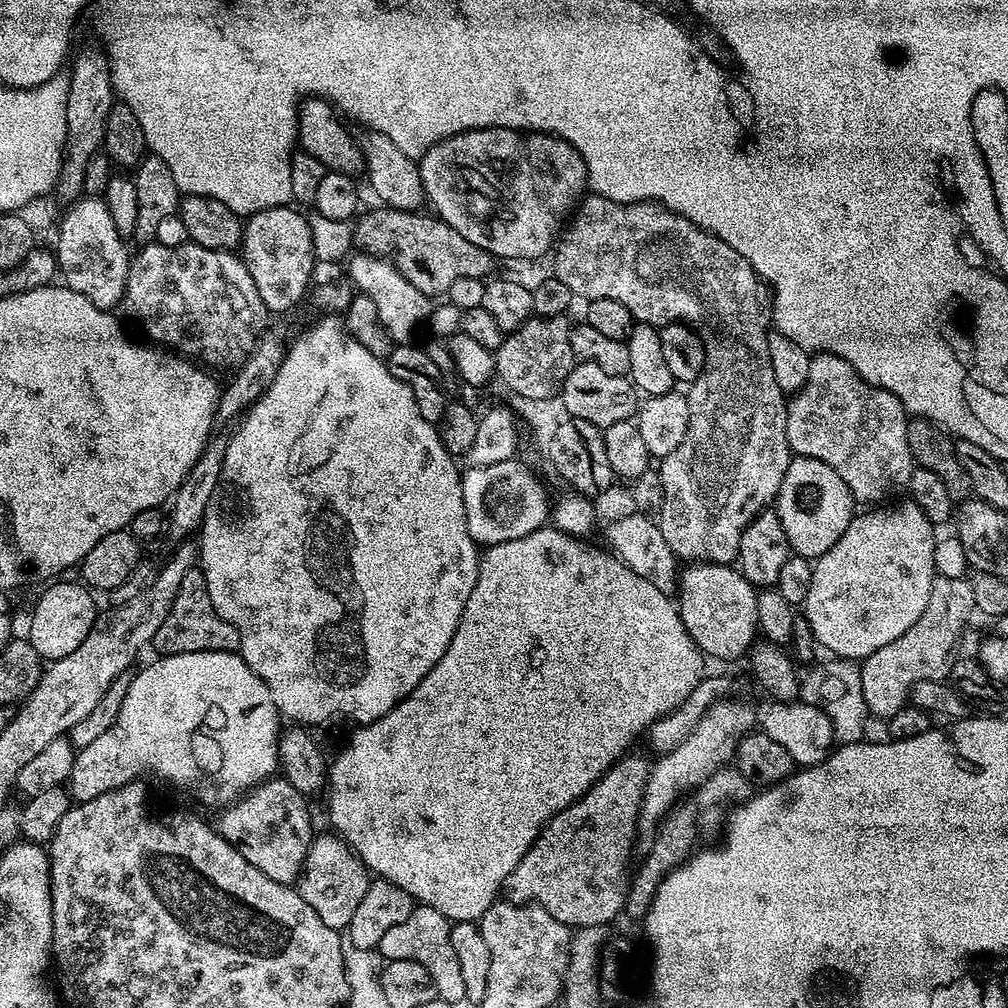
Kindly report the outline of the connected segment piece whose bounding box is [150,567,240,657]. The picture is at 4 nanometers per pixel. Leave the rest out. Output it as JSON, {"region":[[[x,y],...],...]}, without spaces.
{"region":[[[199,567],[192,568],[183,575],[179,583],[178,594],[170,614],[159,627],[151,640],[151,647],[156,647],[161,657],[174,654],[194,654],[195,652],[236,652],[240,646],[240,635],[218,610],[214,610],[214,602],[210,602],[210,590],[206,590],[206,578]]]}

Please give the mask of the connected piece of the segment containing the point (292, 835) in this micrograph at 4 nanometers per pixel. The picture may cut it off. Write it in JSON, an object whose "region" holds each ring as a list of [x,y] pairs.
{"region":[[[269,778],[221,811],[224,813],[220,816],[218,831],[226,842],[240,851],[250,866],[262,870],[266,878],[292,886],[299,881],[314,839],[308,804],[309,801],[294,790],[288,780]]]}

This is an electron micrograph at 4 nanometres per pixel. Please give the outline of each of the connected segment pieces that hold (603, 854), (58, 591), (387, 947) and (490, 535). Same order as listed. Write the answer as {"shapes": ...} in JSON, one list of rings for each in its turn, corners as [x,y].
{"shapes":[[[[625,755],[607,768],[573,804],[566,806],[554,819],[544,825],[540,837],[532,849],[510,870],[504,880],[502,896],[509,904],[537,904],[546,914],[558,918],[566,927],[573,930],[599,924],[612,924],[615,916],[624,912],[630,881],[630,869],[633,867],[632,847],[638,844],[637,824],[640,807],[649,776],[649,761],[640,756]]],[[[52,582],[47,585],[48,588],[36,600],[36,606],[32,610],[32,621],[28,624],[28,632],[26,639],[34,646],[34,650],[38,650],[40,659],[45,662],[51,662],[64,658],[77,650],[78,646],[85,641],[86,636],[90,633],[90,628],[94,626],[94,622],[98,615],[96,604],[92,601],[93,593],[89,591],[83,583],[76,584],[56,584],[60,582]]],[[[421,904],[413,907],[410,918],[406,918],[398,926],[388,931],[379,946],[379,953],[385,961],[409,960],[419,962],[430,970],[430,978],[434,978],[437,997],[445,1000],[449,1006],[461,1003],[466,994],[466,986],[462,983],[462,969],[458,967],[458,954],[454,954],[454,946],[450,946],[450,930],[452,924],[438,910]]],[[[520,458],[494,462],[494,466],[469,467],[467,471],[462,476],[462,498],[466,502],[466,526],[470,526],[477,545],[514,542],[514,538],[526,538],[526,534],[534,534],[549,523],[550,500],[548,504],[539,478]]]]}

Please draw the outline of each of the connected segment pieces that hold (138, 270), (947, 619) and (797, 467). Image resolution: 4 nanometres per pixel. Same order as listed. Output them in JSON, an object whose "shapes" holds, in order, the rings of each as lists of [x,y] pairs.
{"shapes":[[[[148,242],[143,247],[137,256],[135,253],[131,257],[122,308],[140,323],[141,330],[149,336],[147,339],[153,345],[163,346],[209,369],[235,369],[243,364],[264,335],[264,323],[270,319],[270,313],[258,296],[258,289],[241,257],[232,252],[203,248],[191,242],[179,244],[176,248]]],[[[943,574],[932,577],[930,598],[926,610],[922,610],[922,618],[918,618],[902,638],[894,638],[894,642],[882,646],[882,650],[874,650],[874,654],[864,657],[860,664],[862,698],[873,717],[887,718],[898,714],[898,710],[909,703],[912,688],[918,682],[947,677],[957,655],[956,643],[968,619],[974,616],[975,606],[971,579]]],[[[796,458],[784,475],[784,484],[774,501],[774,510],[784,523],[789,549],[797,556],[819,558],[833,540],[846,530],[853,515],[854,501],[846,482],[826,462]]]]}

